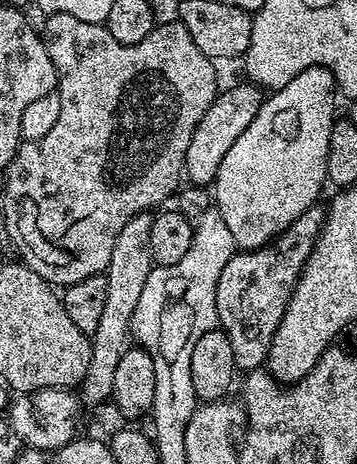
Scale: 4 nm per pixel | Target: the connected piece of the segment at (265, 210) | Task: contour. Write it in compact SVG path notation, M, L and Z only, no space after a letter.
M323 66L301 71L297 79L289 79L285 87L274 90L264 100L261 111L241 131L241 139L229 147L229 155L221 159L221 167L213 182L213 205L225 219L236 246L240 250L259 249L268 241L285 232L305 210L320 200L319 192L328 184L327 160L329 159L329 135L336 120L335 76Z

